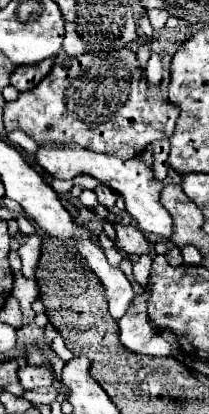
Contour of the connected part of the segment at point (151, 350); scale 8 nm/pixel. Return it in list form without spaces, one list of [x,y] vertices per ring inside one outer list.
[[[144,287],[144,293],[136,299],[132,299],[132,307],[128,307],[128,315],[118,321],[120,327],[120,341],[124,347],[128,347],[134,353],[140,355],[162,355],[172,357],[170,343],[158,335],[150,323],[148,323],[148,287]]]

